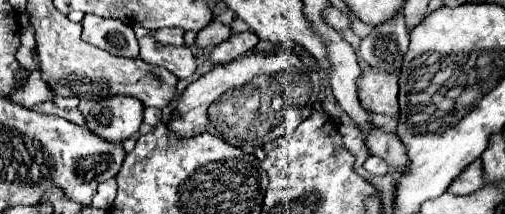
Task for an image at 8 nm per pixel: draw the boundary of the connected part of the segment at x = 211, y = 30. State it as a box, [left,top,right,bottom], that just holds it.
[195,20,231,48]

